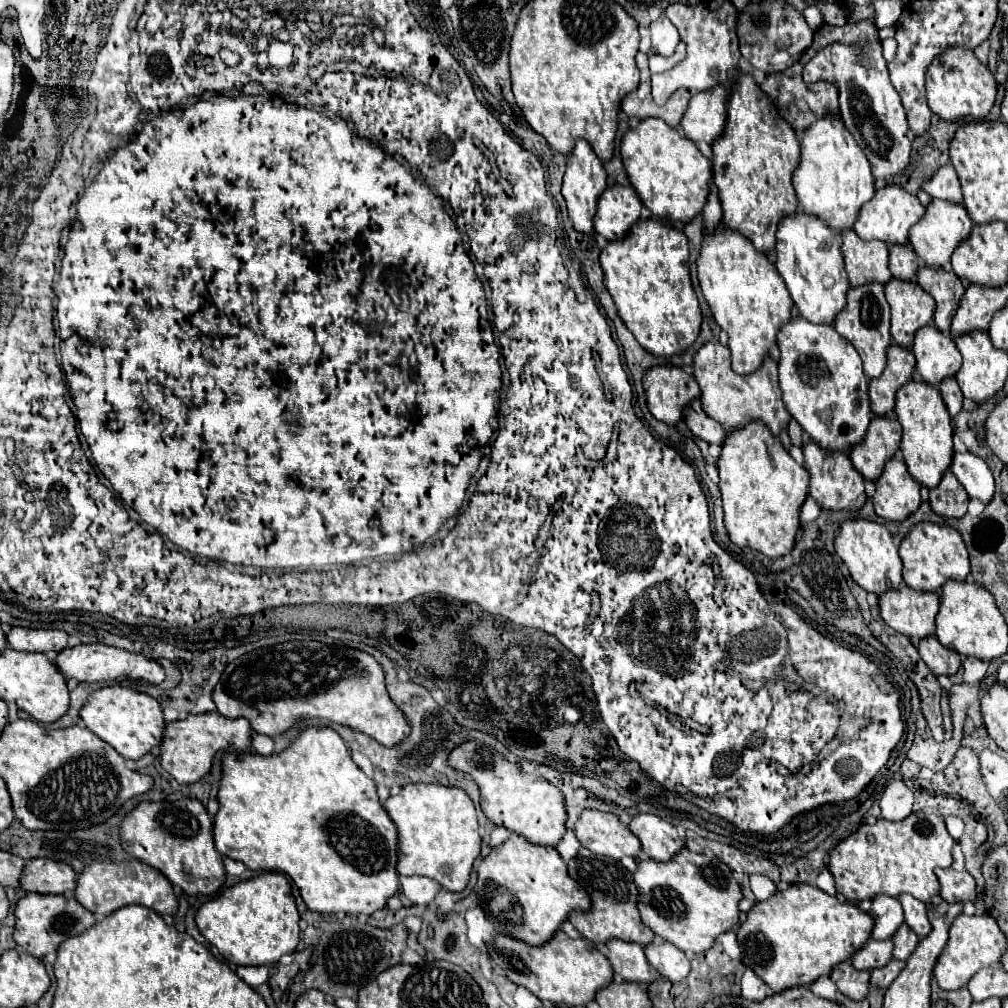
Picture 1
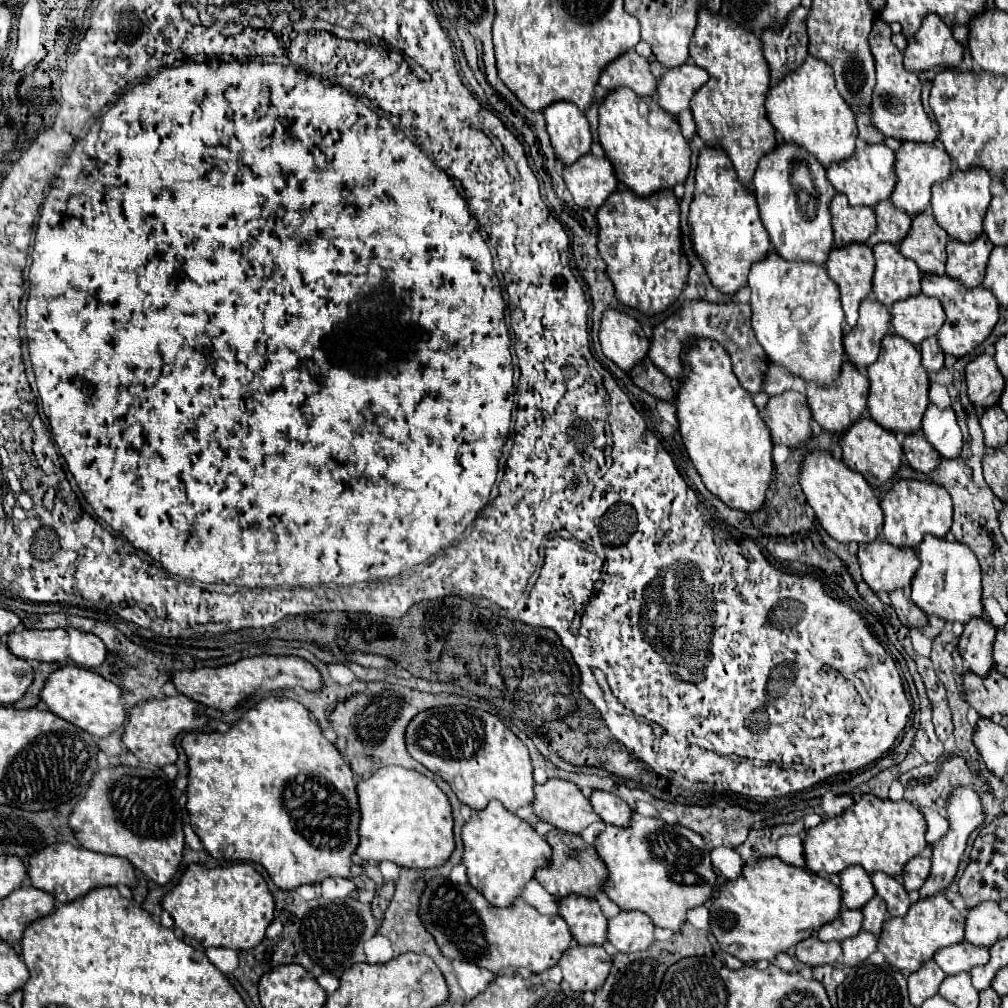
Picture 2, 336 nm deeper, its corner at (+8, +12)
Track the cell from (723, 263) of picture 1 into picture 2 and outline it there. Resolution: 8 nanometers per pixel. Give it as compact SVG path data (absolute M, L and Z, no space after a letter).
M704 148L698 156L696 190L690 204L688 224L692 226L694 252L704 264L708 280L718 292L734 298L736 292L746 286L752 264L768 256L770 238L760 222L756 198L738 182L736 170L722 150Z

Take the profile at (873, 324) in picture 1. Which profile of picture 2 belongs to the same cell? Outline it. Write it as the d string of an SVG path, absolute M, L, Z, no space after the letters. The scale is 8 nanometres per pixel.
M860 244L860 246L844 246L844 250L834 248L830 252L830 256L828 256L826 270L828 270L828 276L834 280L834 284L840 290L842 308L844 308L844 314L846 314L846 326L848 328L854 328L856 322L858 322L858 306L872 292L872 276L874 276L872 248L868 248L866 244Z

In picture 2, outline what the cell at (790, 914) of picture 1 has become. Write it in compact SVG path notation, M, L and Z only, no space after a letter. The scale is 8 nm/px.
M766 858L756 862L750 868L742 868L742 876L730 880L720 890L718 898L710 904L710 930L714 938L720 942L720 948L732 956L736 956L744 964L754 964L758 960L772 962L778 954L790 952L798 942L812 938L824 924L830 924L842 910L842 894L840 888L830 880L806 870L796 868L780 858Z

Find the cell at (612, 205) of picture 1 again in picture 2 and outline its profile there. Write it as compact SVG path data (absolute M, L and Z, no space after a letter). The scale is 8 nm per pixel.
M586 154L578 162L564 166L562 176L574 202L588 210L598 210L618 186L610 160L596 158L594 154Z

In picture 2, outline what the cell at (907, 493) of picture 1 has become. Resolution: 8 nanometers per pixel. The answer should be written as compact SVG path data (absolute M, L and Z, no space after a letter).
M870 416L860 418L860 422L854 422L852 430L848 430L848 434L842 434L842 442L840 444L842 444L844 462L852 470L860 472L866 478L866 482L870 486L874 486L874 488L880 488L888 480L892 480L896 476L896 472L900 470L900 466L902 466L904 450L902 450L902 444L896 440L896 434L884 430Z

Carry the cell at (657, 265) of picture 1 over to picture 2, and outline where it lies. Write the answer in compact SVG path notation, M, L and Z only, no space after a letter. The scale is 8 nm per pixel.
M630 190L614 192L608 202L598 210L598 250L606 262L606 274L614 284L614 294L620 304L640 310L646 316L664 312L684 290L690 264L682 254L680 242L680 206L672 190L660 190L646 198L636 196Z

